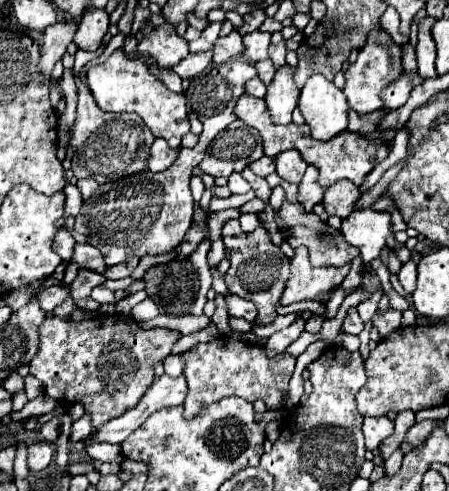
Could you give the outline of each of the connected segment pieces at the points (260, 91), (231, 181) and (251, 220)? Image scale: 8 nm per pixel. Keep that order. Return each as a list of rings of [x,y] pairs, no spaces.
[[[254,78],[254,80],[250,80],[250,82],[246,84],[244,92],[250,94],[250,96],[256,96],[256,98],[262,98],[262,96],[266,94],[266,86],[264,86],[258,78]]]
[[[232,174],[228,178],[228,188],[232,190],[232,194],[246,194],[250,190],[250,184],[242,178],[242,174]]]
[[[246,213],[240,218],[240,225],[242,230],[246,230],[246,232],[254,232],[254,230],[261,225],[261,221],[256,214]]]

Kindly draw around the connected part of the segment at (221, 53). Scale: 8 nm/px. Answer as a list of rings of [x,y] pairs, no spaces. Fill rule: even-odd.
[[[234,30],[234,32],[230,32],[228,36],[218,38],[212,52],[214,52],[214,58],[212,58],[212,60],[214,60],[216,64],[224,64],[224,62],[228,62],[228,60],[232,60],[232,58],[236,58],[236,56],[242,56],[242,52],[244,52],[242,36]]]

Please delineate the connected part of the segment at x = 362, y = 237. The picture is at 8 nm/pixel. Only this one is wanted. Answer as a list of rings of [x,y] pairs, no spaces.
[[[372,208],[356,210],[342,220],[340,232],[348,244],[360,250],[364,262],[370,264],[386,246],[386,236],[392,234],[390,212],[376,212]]]

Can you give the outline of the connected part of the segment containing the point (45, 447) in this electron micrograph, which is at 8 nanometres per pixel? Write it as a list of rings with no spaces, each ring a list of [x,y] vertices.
[[[36,442],[28,446],[28,470],[32,474],[46,470],[52,462],[52,456],[54,456],[54,446],[48,442]]]

